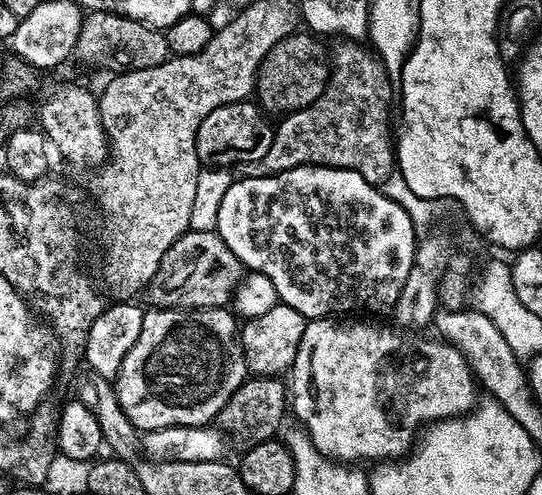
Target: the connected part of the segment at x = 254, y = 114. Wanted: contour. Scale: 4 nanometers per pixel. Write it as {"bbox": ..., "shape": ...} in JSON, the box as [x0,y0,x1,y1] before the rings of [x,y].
{"bbox":[197,102,275,169],"shape":[[[254,102],[230,103],[221,105],[201,121],[201,129],[197,129],[197,157],[200,164],[207,169],[233,169],[245,161],[256,163],[265,153],[269,153],[269,145],[273,145],[275,127],[267,124],[268,116]]]}

